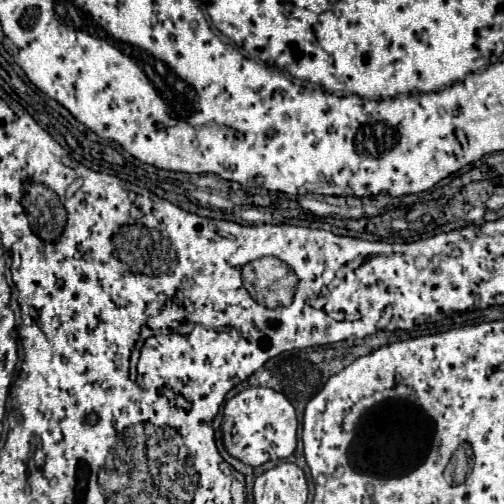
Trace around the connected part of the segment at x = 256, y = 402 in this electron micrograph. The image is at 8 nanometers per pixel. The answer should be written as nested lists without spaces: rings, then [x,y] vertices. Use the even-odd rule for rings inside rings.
[[[246,388],[230,398],[224,406],[224,448],[230,456],[250,466],[260,466],[268,460],[288,458],[296,450],[296,428],[298,418],[294,406],[286,400],[284,394],[272,388]]]

